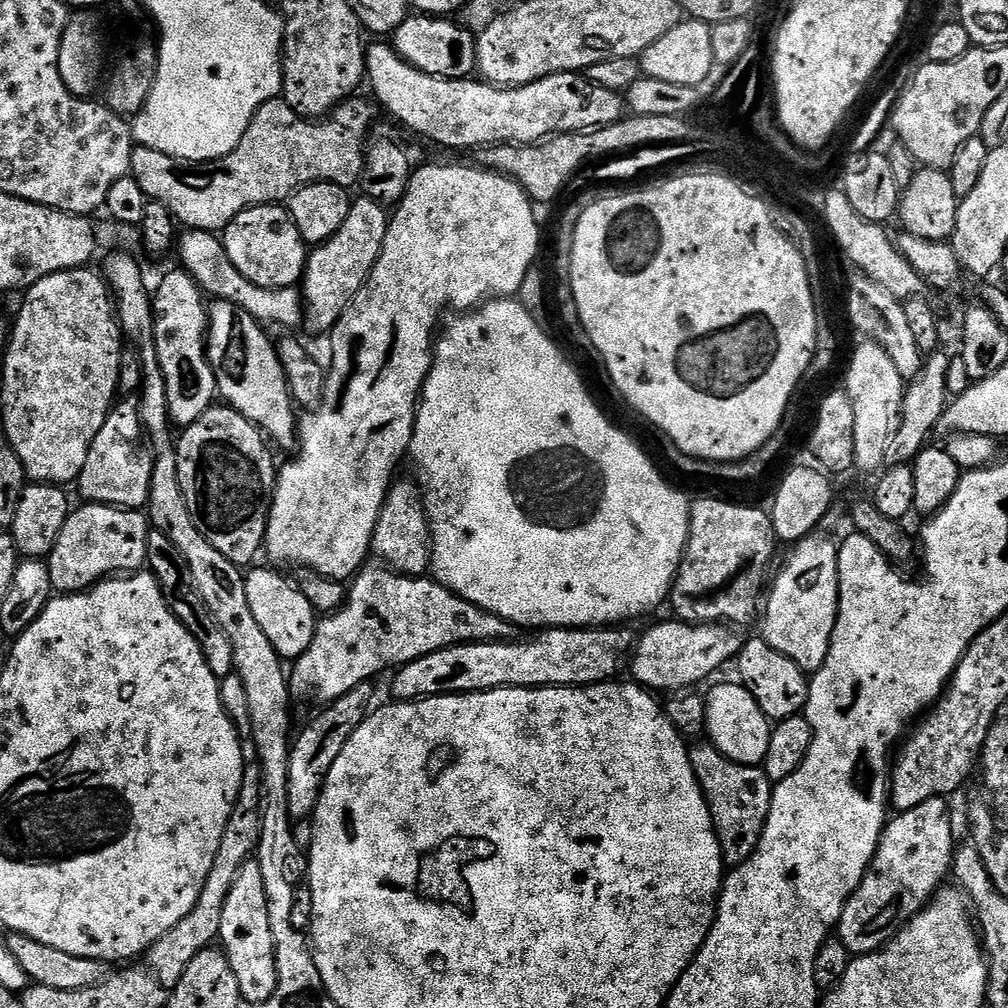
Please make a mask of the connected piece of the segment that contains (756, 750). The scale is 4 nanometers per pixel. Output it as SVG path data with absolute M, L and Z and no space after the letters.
M725 682L705 693L705 731L709 741L723 756L736 764L759 767L763 765L769 749L773 727L768 717L762 714L761 708L754 702L748 689L741 683L735 683Z

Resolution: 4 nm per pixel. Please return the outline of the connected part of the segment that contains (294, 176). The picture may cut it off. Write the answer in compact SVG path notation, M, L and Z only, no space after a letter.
M283 98L267 100L261 108L254 114L254 118L250 122L250 126L246 130L246 134L242 134L242 142L238 142L238 146L234 146L234 150L230 150L230 154L226 154L221 160L210 160L207 164L189 164L186 160L175 160L173 156L162 154L153 148L145 148L143 146L133 147L132 157L130 158L130 174L134 178L134 182L138 182L138 186L142 186L142 194L146 194L149 201L164 204L166 210L170 210L170 214L176 219L177 225L183 226L185 229L206 230L217 234L223 233L228 223L232 221L238 214L242 214L248 208L255 208L258 204L274 204L283 205L288 197L295 194L299 188L307 184L337 184L349 190L355 189L356 184L361 183L364 175L364 158L366 155L366 140L363 140L364 128L360 124L356 124L353 128L347 128L344 124L324 124L328 122L313 122L311 119L299 116L295 110L284 101Z

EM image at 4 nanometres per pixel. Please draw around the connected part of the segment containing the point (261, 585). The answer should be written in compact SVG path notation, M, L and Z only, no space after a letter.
M271 567L256 568L245 575L244 585L246 586L246 602L250 602L250 611L254 614L254 619L258 621L258 627L262 634L270 638L270 646L278 653L281 660L294 662L314 642L316 625L318 623L318 613L314 606L310 606L310 598L300 592L295 583L292 584L284 576L279 576Z

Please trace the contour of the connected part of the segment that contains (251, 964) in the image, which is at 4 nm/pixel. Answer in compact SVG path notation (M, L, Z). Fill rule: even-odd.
M256 859L248 860L238 870L234 886L230 886L230 898L222 906L222 926L219 947L238 978L240 999L245 1005L267 1005L276 985L276 955L270 934L270 918L266 914L266 885L262 883L262 866Z

